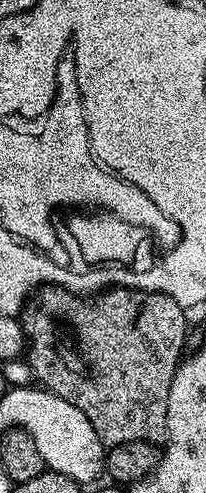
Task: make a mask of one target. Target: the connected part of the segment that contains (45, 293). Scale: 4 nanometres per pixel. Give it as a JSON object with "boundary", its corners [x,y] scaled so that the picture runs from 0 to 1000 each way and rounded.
{"boundary":[[[233,578],[194,582],[184,590],[150,592],[126,615],[112,617],[102,653],[112,659],[112,684],[121,690],[121,730],[150,744],[165,775],[214,793],[252,793],[277,805],[335,813],[335,822],[374,822],[413,846],[432,846],[432,862],[471,878],[471,886],[500,897],[505,909],[534,911],[568,903],[607,903],[626,895],[704,895],[757,903],[806,901],[820,888],[830,864],[830,815],[820,813],[820,789],[840,781],[850,753],[869,746],[893,726],[888,702],[908,696],[908,639],[913,633],[840,602],[757,590],[650,590],[592,578],[544,580],[534,586],[466,594],[437,602],[359,598],[350,590],[320,590],[311,582]]]}

